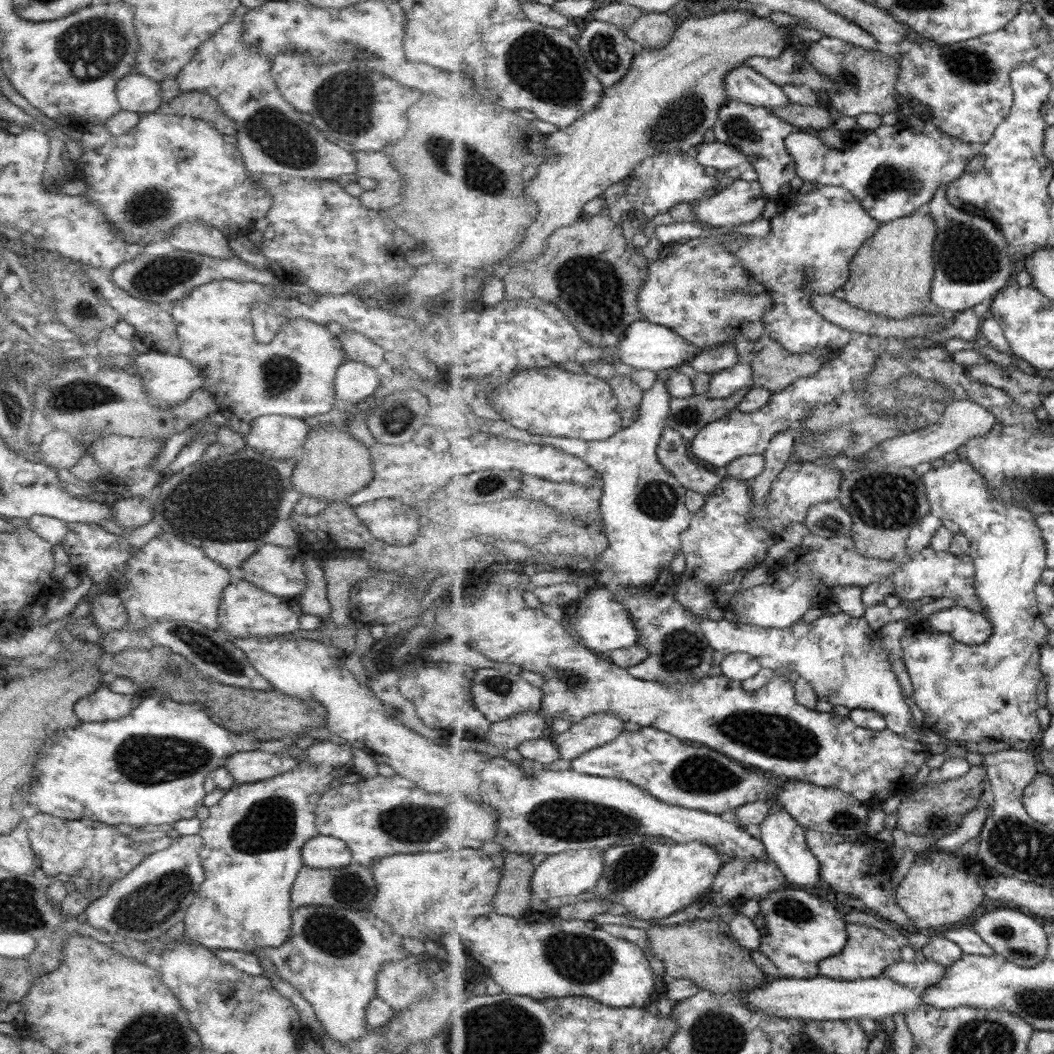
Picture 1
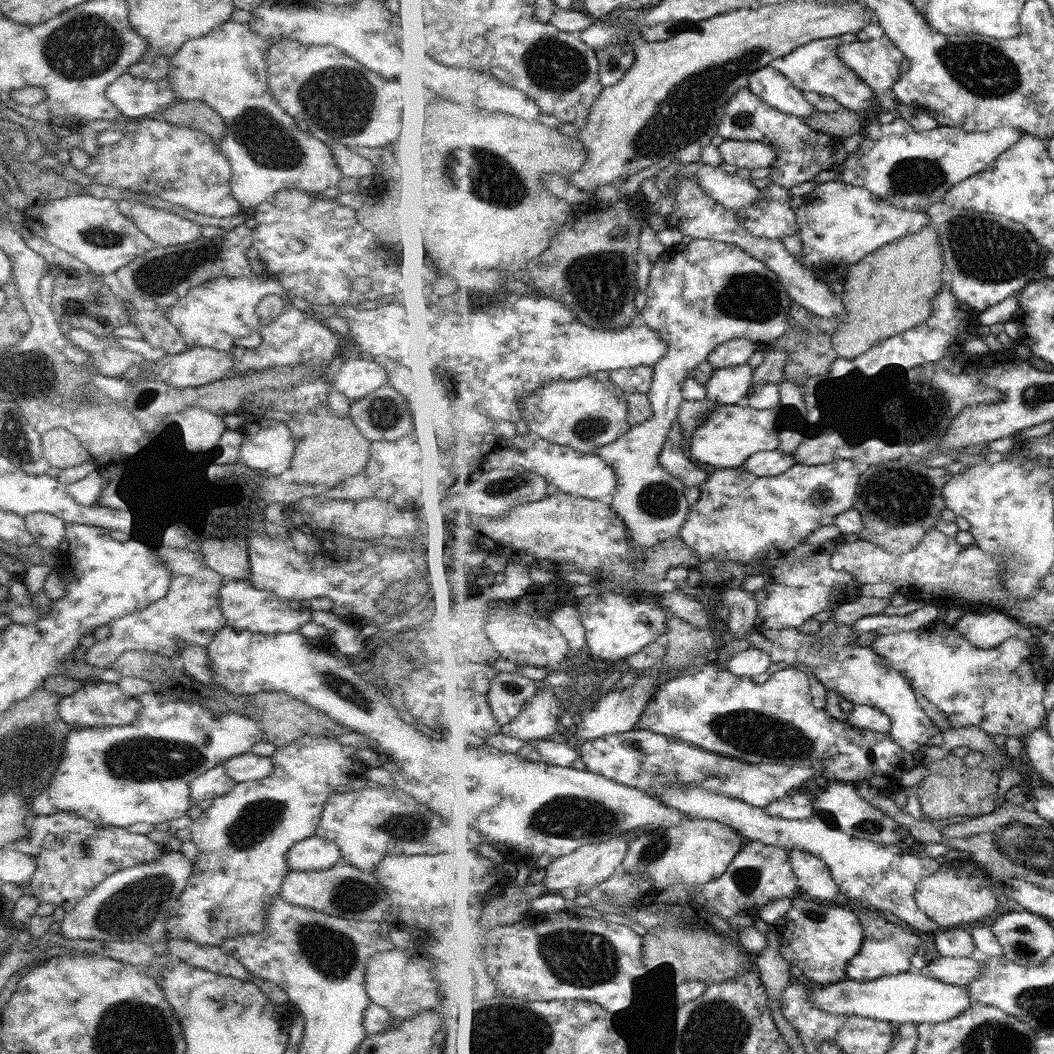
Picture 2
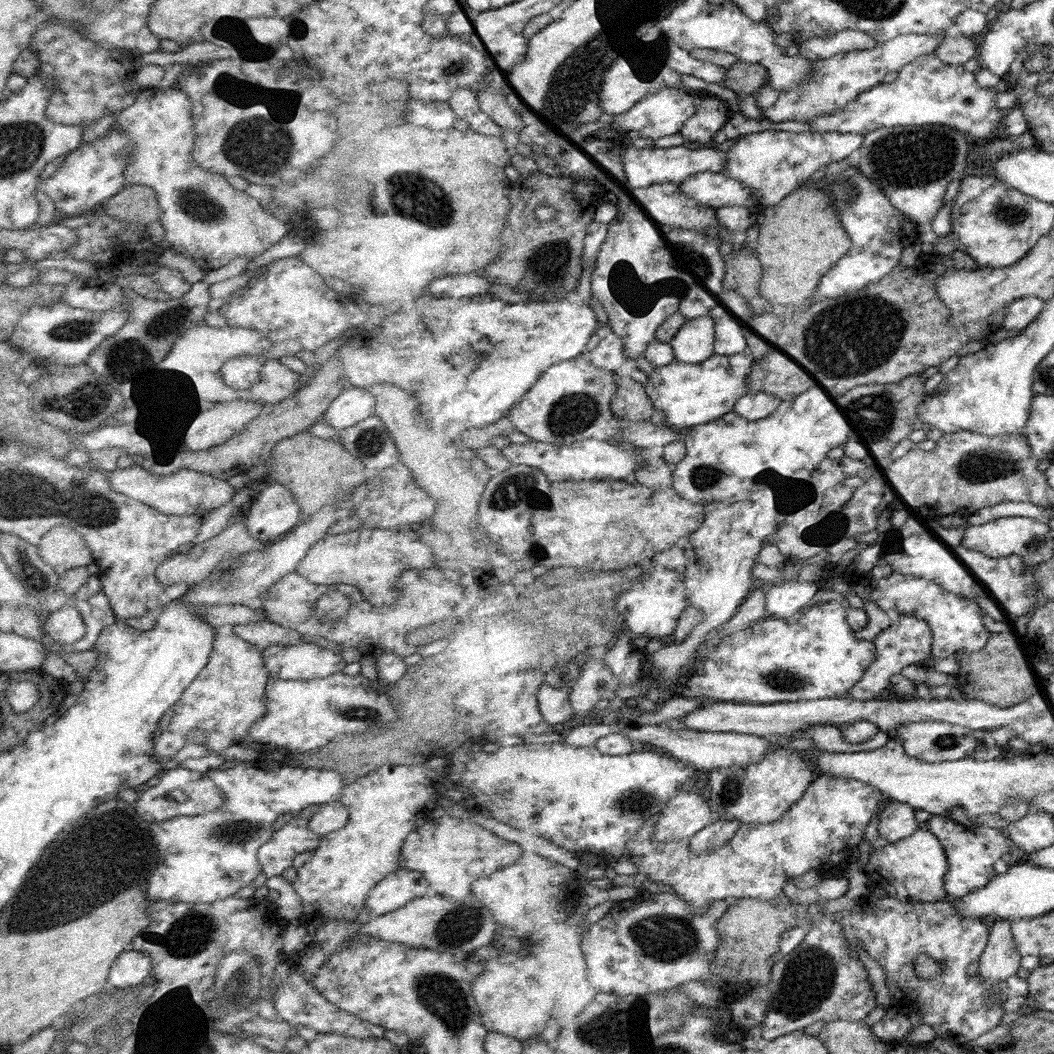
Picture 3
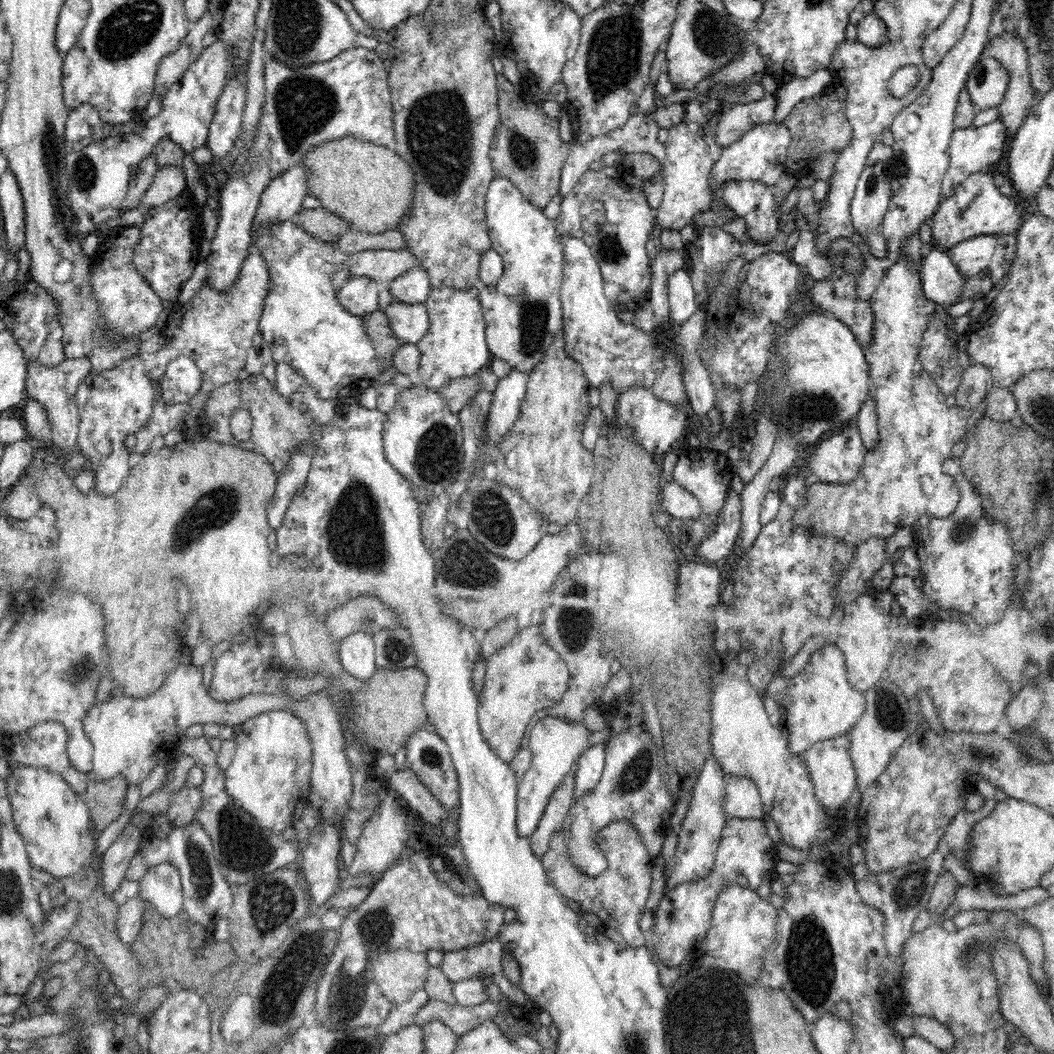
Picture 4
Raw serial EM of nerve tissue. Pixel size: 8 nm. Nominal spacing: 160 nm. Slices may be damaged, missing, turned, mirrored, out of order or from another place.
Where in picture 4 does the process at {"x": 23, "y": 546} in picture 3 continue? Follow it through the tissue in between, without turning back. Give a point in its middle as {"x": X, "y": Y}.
{"x": 461, "y": 1019}

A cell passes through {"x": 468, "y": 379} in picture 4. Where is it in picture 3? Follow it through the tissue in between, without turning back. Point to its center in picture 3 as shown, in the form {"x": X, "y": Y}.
{"x": 632, "y": 401}

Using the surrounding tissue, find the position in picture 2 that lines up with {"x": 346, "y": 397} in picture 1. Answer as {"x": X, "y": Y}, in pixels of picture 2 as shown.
{"x": 339, "y": 397}

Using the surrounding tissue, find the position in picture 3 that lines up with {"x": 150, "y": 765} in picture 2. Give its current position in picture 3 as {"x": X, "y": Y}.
{"x": 226, "y": 838}

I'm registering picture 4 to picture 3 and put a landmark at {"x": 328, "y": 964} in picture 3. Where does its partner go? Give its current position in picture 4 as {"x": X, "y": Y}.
{"x": 879, "y": 853}

